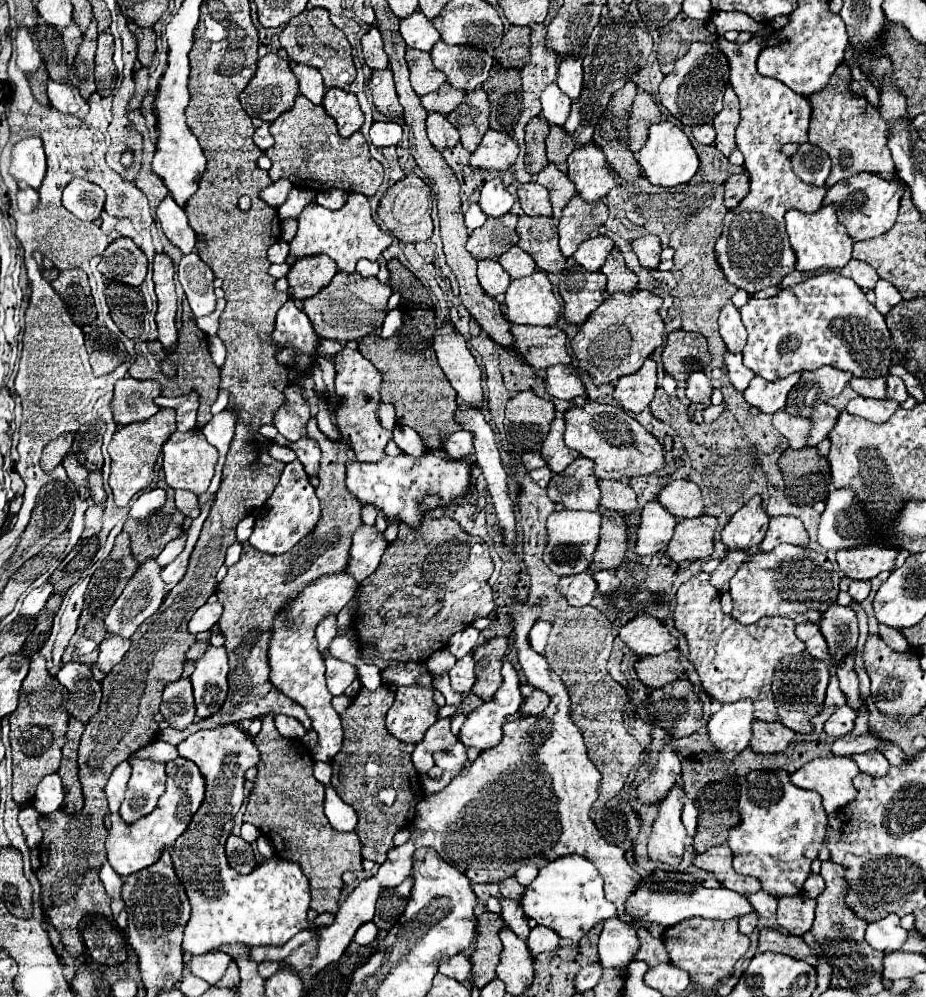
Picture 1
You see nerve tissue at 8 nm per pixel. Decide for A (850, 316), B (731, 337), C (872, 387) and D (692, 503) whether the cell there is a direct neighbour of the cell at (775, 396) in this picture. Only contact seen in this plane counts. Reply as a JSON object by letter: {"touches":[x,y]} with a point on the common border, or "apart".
{"A":{"touches":[776,379]},"B":"apart","C":"apart","D":"apart"}

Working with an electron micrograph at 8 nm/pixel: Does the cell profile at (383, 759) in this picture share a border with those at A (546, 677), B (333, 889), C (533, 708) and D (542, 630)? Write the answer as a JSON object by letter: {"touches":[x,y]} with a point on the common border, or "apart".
{"A":{"touches":[414,810]},"B":{"touches":[360,843]},"C":"apart","D":"apart"}

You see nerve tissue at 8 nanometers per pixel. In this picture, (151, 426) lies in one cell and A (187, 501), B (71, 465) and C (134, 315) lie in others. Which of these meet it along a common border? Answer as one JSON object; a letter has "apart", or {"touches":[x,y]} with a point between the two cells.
{"A":"apart","B":"apart","C":"apart"}

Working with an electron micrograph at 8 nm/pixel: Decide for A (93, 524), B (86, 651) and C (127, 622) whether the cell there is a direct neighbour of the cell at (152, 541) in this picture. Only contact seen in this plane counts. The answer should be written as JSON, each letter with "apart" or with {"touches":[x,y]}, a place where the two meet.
{"A":"apart","B":{"touches":[130,546]},"C":{"touches":[147,558]}}

